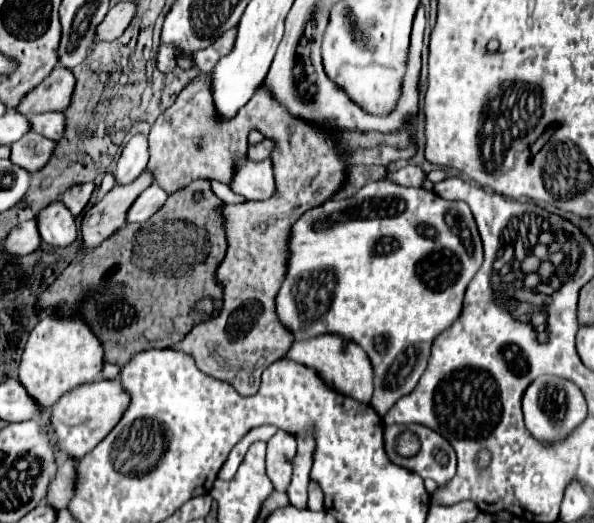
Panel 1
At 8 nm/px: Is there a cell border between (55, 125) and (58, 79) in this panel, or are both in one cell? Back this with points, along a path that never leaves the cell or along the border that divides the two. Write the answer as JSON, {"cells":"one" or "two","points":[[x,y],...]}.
{"cells":"two","points":[[28,117],[33,114],[40,114],[43,112],[50,111],[64,112]]}

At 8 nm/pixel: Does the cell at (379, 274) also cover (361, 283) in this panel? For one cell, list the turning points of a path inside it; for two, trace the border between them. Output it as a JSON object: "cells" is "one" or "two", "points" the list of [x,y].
{"cells":"one","points":[[371,282]]}

